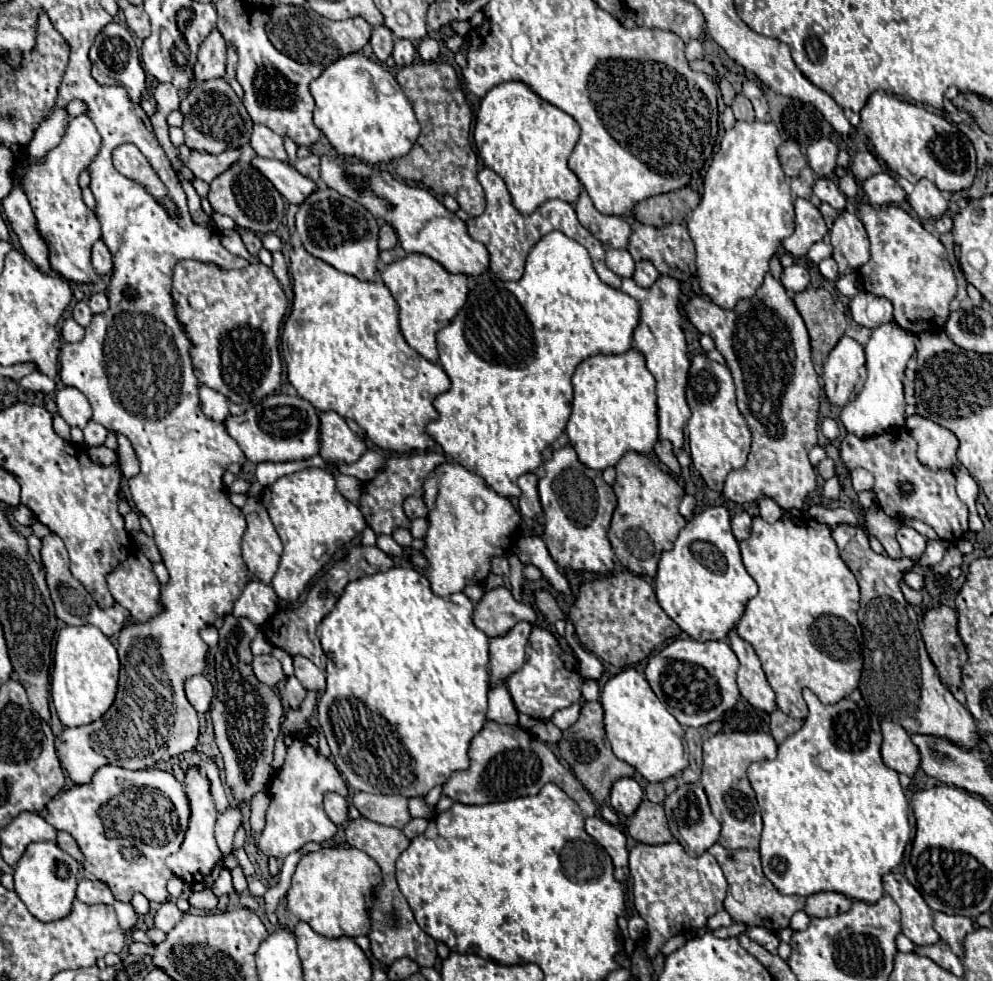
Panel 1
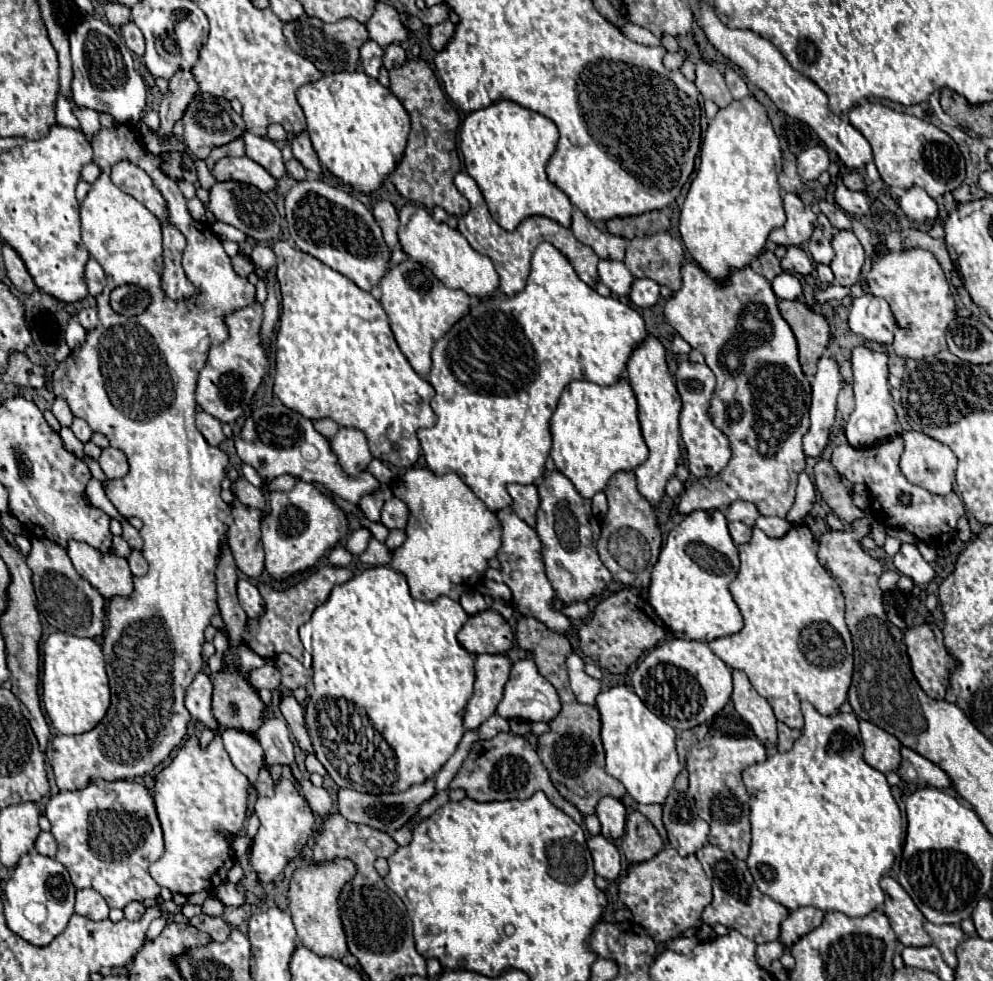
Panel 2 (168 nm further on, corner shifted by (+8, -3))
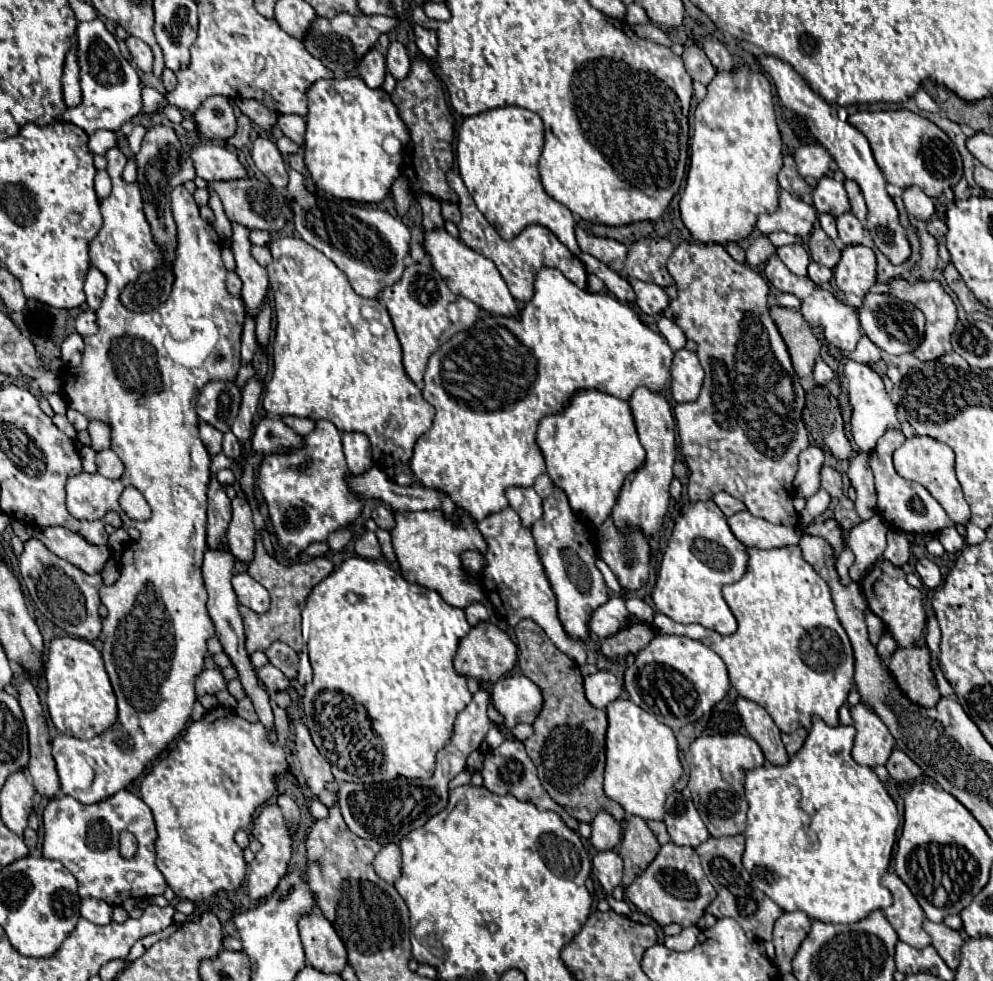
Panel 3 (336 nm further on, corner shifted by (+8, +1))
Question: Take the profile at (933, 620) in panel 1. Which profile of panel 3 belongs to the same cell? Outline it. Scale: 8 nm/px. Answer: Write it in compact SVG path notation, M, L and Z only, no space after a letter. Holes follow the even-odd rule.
M925 645L897 649L889 661L889 673L897 681L903 695L921 707L935 707L941 699L935 677L929 669L929 651Z

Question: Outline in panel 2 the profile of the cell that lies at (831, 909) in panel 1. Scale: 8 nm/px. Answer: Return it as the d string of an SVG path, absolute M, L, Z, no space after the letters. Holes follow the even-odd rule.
M799 907L797 911L791 911L789 919L785 919L785 923L781 923L781 941L785 947L791 947L801 935L813 931L815 927L819 927L823 923L825 911L817 909L817 907Z

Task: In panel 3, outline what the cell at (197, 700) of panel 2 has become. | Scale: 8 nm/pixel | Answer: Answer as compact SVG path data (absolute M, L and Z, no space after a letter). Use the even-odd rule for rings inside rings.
M203 669L201 675L195 681L195 691L197 691L199 697L201 695L207 695L207 693L215 695L215 693L223 691L225 687L227 687L227 683L223 679L221 669Z

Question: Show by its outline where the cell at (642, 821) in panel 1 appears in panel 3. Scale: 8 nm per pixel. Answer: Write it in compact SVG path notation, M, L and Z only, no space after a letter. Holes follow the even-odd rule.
M629 815L625 823L621 847L617 849L617 853L625 863L623 887L631 885L647 869L647 865L655 859L657 851L659 851L659 843L651 833L651 829L647 827L647 823L643 819Z

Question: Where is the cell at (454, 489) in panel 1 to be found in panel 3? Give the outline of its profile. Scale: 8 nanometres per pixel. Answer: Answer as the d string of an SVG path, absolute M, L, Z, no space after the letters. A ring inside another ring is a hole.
M457 509L457 515L461 515L461 523L457 527L449 527L437 511L419 511L419 513L393 513L395 515L395 527L391 529L391 543L397 555L397 561L401 565L401 575L413 583L421 583L427 589L435 589L449 605L465 609L473 603L487 603L485 593L479 585L471 585L465 579L465 569L461 567L461 553L467 549L473 551L485 551L485 539L481 539L481 533L477 531L477 523L469 519L461 509Z

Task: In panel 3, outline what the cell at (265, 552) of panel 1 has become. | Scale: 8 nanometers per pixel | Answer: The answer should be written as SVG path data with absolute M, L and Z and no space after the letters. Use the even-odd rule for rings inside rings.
M235 497L233 517L227 529L227 541L233 555L243 563L249 563L249 559L253 559L253 547L255 547L253 535L255 535L255 525L253 525L251 507L245 497Z

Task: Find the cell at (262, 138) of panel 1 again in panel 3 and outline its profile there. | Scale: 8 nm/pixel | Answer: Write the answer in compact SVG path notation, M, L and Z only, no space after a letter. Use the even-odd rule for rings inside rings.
M257 137L251 143L251 155L253 155L255 167L269 179L271 185L275 185L277 189L287 187L287 167L273 141Z

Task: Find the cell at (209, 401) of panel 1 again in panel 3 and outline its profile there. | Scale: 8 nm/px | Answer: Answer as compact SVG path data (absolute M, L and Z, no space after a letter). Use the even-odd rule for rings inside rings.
M207 423L199 425L201 431L201 441L205 445L205 449L209 451L209 455L219 455L221 453L221 441L223 441L223 433L217 431L215 427L209 427Z

